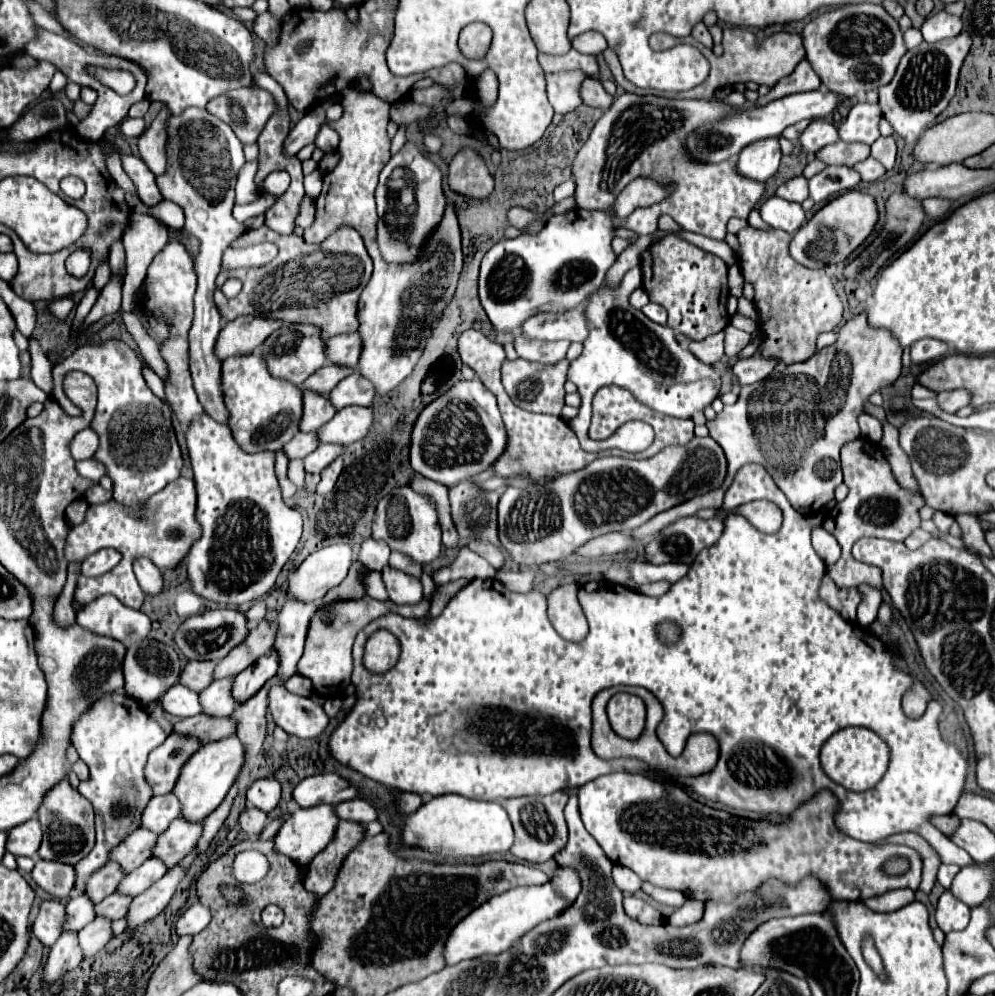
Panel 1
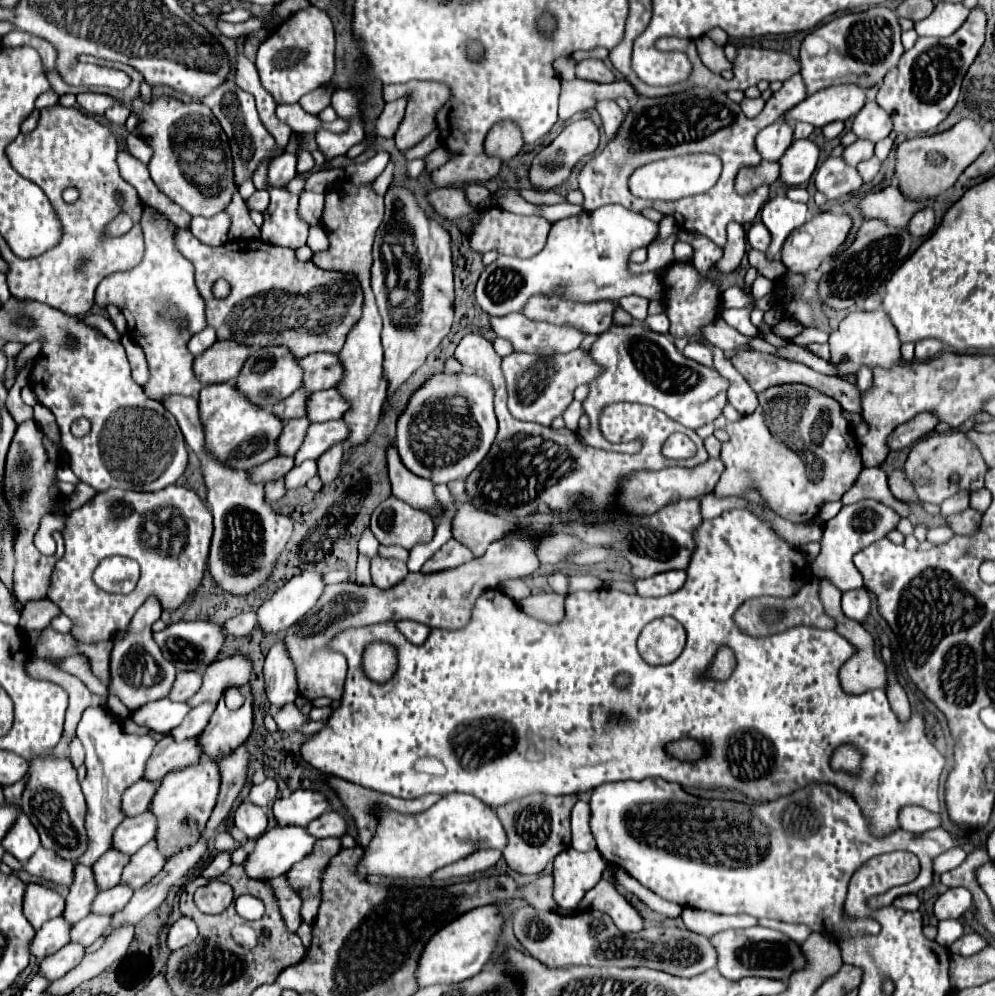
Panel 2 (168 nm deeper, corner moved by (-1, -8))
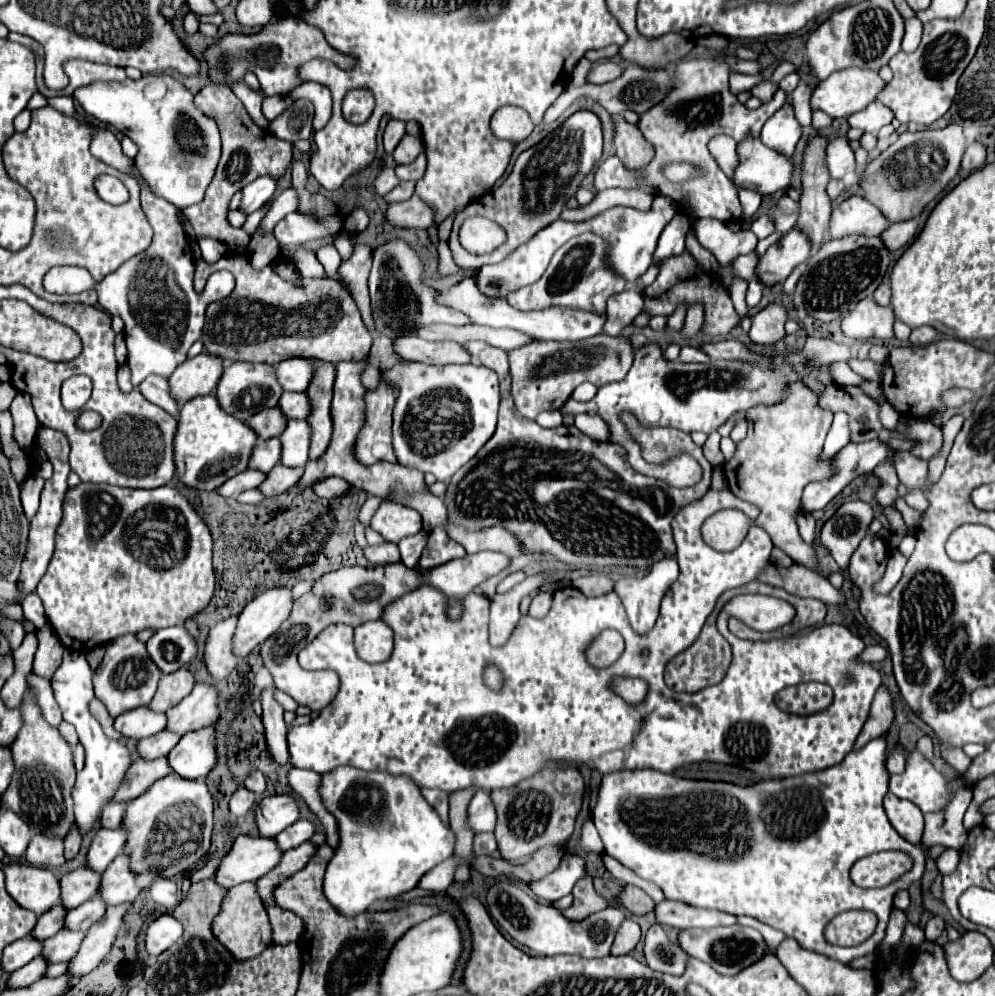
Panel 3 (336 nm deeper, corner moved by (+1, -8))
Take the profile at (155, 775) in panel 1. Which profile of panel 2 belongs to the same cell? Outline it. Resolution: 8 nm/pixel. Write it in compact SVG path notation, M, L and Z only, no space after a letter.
M145 777L139 779L137 783L133 783L123 793L123 809L127 811L127 817L149 811L157 787L159 787L157 781L151 781L151 779L145 779Z

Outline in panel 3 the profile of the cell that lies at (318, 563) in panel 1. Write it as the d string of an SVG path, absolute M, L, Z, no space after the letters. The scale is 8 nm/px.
M269 589L249 601L237 617L233 635L233 655L247 657L289 617L293 607L289 589Z

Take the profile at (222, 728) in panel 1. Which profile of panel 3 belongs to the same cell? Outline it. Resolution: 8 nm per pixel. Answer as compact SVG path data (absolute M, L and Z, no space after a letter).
M135 759L133 765L129 767L125 779L121 781L121 787L117 789L115 797L111 801L117 803L127 803L135 797L139 797L141 793L145 793L155 781L159 781L161 777L169 775L169 765L167 759L155 759L155 761L143 761L143 759Z

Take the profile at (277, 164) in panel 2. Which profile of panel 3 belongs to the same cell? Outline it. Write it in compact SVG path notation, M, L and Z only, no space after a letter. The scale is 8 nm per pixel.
M261 177L261 179L255 179L253 183L245 185L241 191L243 197L241 197L239 211L243 211L245 215L251 215L253 211L261 209L267 201L271 201L275 189L277 189L277 181L269 179L269 177Z

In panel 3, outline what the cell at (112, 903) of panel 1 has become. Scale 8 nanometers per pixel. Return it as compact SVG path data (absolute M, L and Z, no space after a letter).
M59 931L57 935L45 939L41 957L47 959L47 963L63 963L69 961L75 953L77 947L81 945L83 933L81 931Z

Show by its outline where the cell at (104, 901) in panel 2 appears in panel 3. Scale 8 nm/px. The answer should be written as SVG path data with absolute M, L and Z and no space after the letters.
M91 899L87 903L83 903L81 907L69 911L65 915L63 921L63 929L75 929L75 931L87 931L97 919L101 919L101 915L105 913L105 903L101 903L101 899Z

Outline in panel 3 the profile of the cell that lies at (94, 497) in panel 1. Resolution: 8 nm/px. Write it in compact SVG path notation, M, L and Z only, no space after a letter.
M37 475L29 476L20 487L20 499L25 516L30 521L38 510L40 494L45 480Z

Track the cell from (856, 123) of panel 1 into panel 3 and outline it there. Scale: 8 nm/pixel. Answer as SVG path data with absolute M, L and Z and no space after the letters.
M873 101L863 111L857 111L847 117L849 127L859 127L865 133L877 133L883 125L887 125L891 121L893 121L893 111L879 101Z

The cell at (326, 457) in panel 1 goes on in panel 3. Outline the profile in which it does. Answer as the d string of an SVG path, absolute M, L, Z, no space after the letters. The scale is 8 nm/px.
M277 465L273 467L273 471L267 473L265 481L261 483L261 487L257 487L265 497L275 497L279 493L285 493L287 489L295 487L297 479L301 477L303 469L293 469L293 467L285 467L285 465Z

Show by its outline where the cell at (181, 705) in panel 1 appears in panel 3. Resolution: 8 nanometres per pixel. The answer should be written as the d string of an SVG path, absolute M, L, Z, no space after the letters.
M137 707L115 719L115 731L127 739L145 739L165 729L165 713L149 711L147 707Z

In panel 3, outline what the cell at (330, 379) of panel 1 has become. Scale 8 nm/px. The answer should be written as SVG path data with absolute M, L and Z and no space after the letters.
M277 407L269 409L269 411L259 411L257 415L253 415L253 419L247 421L249 427L253 427L257 439L271 439L271 437L279 437L281 431L285 429L285 415L281 415L281 411Z

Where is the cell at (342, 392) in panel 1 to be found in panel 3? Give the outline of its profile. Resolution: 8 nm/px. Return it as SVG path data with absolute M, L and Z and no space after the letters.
M283 393L277 407L287 419L307 419L309 417L309 399L305 399L305 393Z

